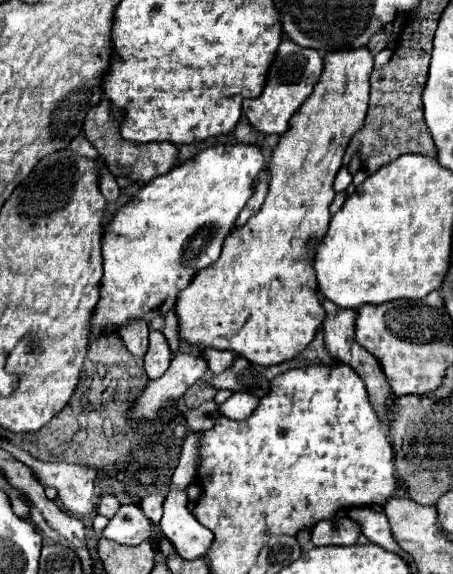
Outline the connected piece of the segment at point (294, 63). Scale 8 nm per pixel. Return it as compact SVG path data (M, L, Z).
M284 38L270 64L262 94L258 98L244 100L242 104L246 118L258 132L284 134L288 130L288 120L304 104L304 100L312 94L312 88L318 82L320 74L322 74L322 56L312 48L296 46L292 40Z

